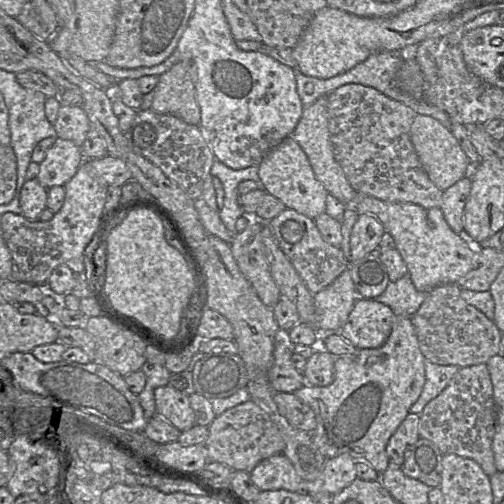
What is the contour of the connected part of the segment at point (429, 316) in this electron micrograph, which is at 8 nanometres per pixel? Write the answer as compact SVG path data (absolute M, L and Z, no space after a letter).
M444 283L431 289L420 308L410 318L423 356L439 365L467 367L488 362L500 353L502 332L460 295L457 283Z

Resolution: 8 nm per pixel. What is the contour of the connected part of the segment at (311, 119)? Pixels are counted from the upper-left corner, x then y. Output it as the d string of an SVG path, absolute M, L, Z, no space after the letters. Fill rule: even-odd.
M328 95L320 96L312 104L304 107L303 114L291 136L307 155L316 178L328 193L334 195L342 203L351 205L359 193L350 185L334 157L328 129Z

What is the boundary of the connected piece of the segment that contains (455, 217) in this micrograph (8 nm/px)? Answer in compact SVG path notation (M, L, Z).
M463 177L455 184L443 191L440 209L450 228L465 237L463 226L464 208L470 195L471 178Z

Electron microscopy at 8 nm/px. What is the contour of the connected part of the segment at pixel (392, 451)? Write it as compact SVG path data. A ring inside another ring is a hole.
M408 413L403 422L390 437L386 445L386 453L389 463L402 466L406 450L414 445L419 436L420 416L418 414Z

